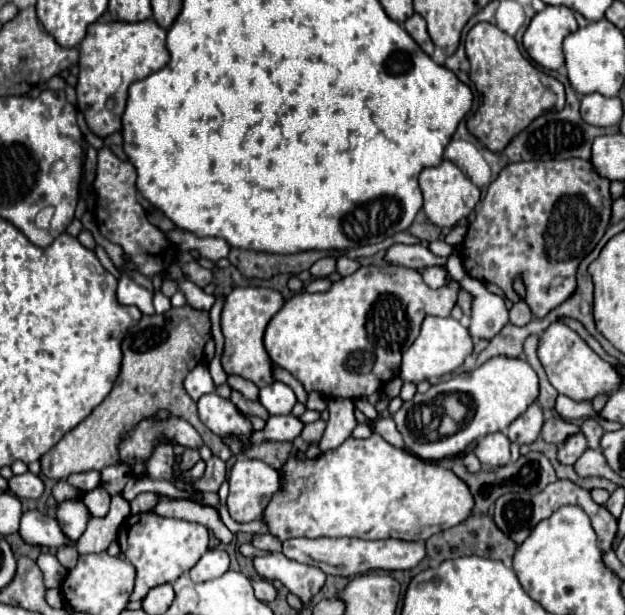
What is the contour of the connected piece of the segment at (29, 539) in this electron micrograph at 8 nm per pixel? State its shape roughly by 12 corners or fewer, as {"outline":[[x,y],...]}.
{"outline":[[23,512],[19,536],[31,546],[69,544],[57,520]]}

